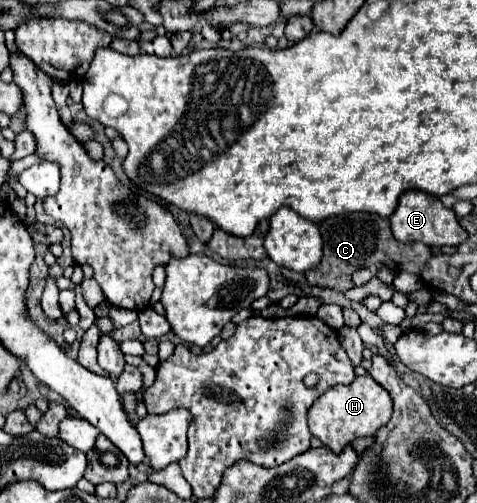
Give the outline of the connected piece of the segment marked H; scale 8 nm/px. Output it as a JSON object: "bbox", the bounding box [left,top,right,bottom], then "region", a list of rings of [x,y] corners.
{"bbox":[307,376,393,454],"region":[[[357,376],[347,386],[333,386],[329,388],[307,412],[309,418],[309,430],[313,436],[317,436],[327,448],[331,448],[335,454],[341,452],[347,444],[351,444],[355,438],[373,436],[381,426],[385,426],[393,412],[393,400],[389,392],[379,386],[371,376]]]}

